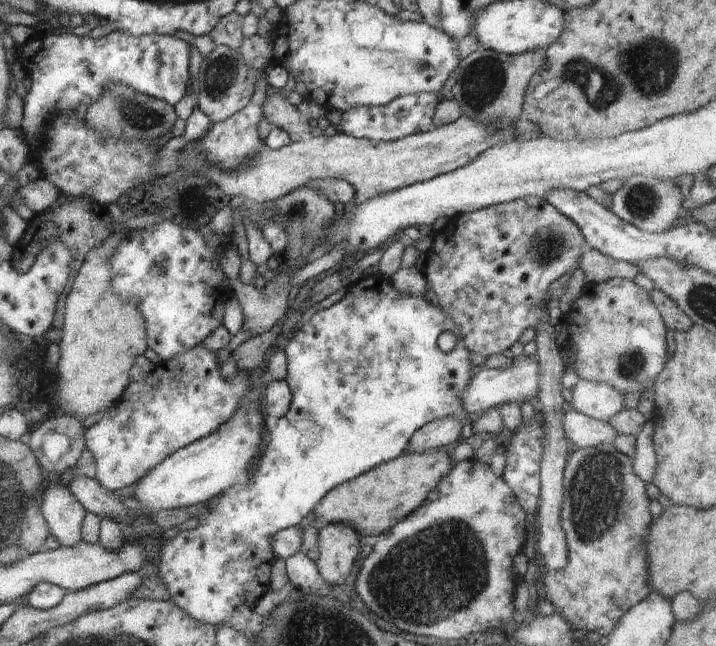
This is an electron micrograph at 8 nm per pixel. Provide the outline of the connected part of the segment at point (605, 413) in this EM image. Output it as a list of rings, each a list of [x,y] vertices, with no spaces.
[[[580,379],[567,394],[567,406],[595,420],[608,421],[624,409],[623,396],[606,384]]]

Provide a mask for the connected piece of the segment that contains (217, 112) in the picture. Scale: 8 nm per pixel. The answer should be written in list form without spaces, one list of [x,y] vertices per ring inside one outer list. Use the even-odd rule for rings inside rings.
[[[217,45],[214,50],[204,56],[198,72],[198,109],[200,109],[212,123],[227,120],[239,112],[250,102],[255,92],[256,77],[265,70],[249,68],[240,58],[238,50]]]

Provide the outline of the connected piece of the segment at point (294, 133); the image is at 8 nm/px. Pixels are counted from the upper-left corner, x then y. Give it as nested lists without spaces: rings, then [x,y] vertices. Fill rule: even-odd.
[[[282,94],[267,96],[262,109],[263,118],[266,118],[273,127],[284,130],[292,142],[299,140],[299,134],[310,132],[308,120]]]

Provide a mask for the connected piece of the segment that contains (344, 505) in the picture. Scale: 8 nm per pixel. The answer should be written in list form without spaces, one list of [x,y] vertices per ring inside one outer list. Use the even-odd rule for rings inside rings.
[[[448,450],[403,453],[349,482],[336,486],[320,500],[313,511],[317,519],[325,525],[344,524],[352,528],[358,536],[378,536],[393,528],[433,497],[436,486],[449,474],[452,464]]]

